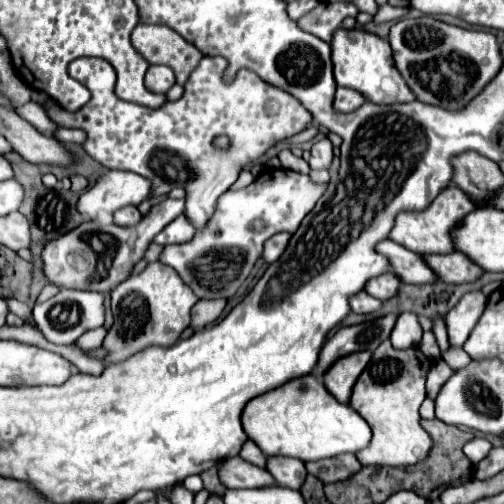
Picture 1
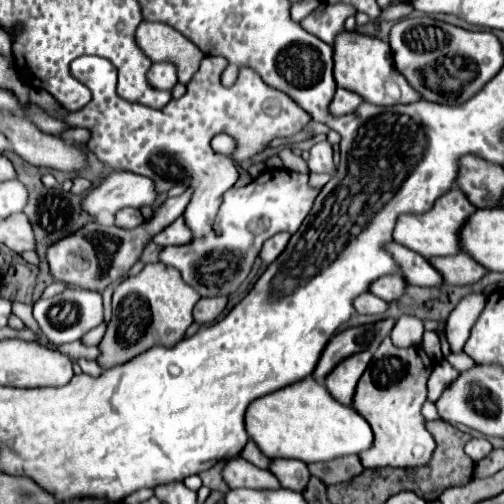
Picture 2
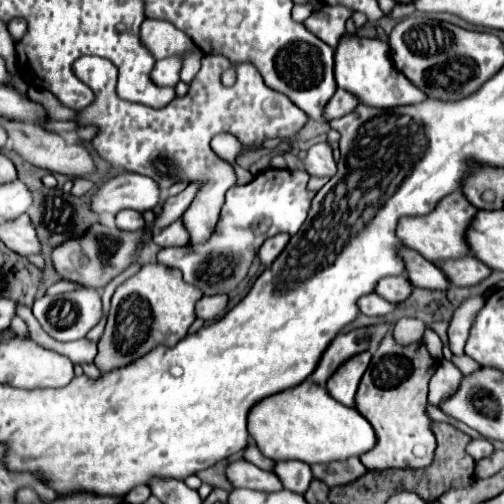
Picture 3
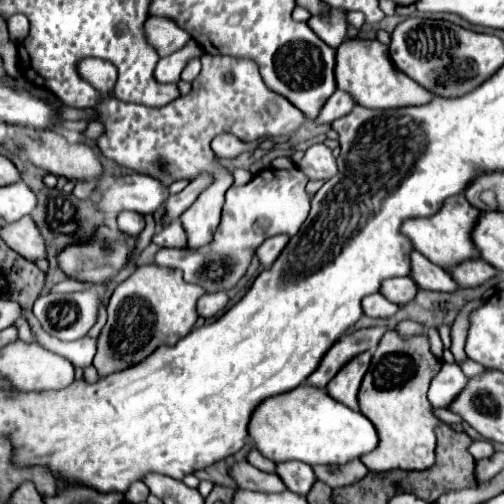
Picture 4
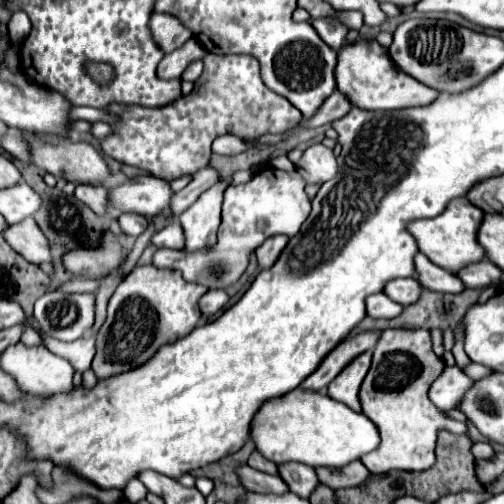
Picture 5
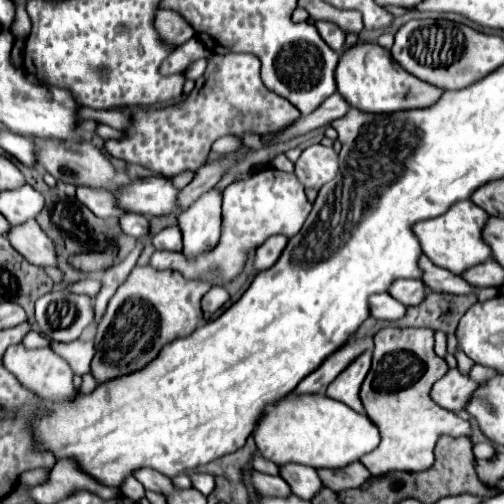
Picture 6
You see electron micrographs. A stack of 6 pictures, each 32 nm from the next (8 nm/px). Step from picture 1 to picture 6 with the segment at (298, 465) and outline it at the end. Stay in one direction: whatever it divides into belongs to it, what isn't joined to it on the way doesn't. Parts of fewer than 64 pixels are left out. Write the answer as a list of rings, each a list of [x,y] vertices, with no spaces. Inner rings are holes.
[[[286,464],[280,468],[280,476],[290,484],[292,492],[302,498],[302,500],[312,500],[316,492],[324,486],[318,472],[310,466],[300,466],[300,464]]]

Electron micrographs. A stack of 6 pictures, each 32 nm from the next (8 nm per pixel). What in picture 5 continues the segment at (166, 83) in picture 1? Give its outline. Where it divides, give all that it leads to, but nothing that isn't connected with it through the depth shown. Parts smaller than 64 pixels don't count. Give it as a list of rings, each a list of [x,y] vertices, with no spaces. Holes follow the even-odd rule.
[[[190,38],[184,46],[176,48],[174,52],[170,52],[168,56],[164,56],[164,60],[158,64],[158,74],[162,78],[178,78],[182,76],[184,68],[194,62],[194,60],[202,60],[206,56],[206,50],[198,44],[196,38]]]

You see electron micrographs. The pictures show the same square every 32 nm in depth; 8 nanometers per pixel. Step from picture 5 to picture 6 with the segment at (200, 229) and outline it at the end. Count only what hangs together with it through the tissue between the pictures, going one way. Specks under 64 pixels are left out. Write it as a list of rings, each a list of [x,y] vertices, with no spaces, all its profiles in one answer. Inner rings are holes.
[[[210,190],[196,200],[196,206],[190,206],[180,214],[180,230],[184,238],[182,254],[188,260],[216,248],[220,240],[220,204],[222,194]]]

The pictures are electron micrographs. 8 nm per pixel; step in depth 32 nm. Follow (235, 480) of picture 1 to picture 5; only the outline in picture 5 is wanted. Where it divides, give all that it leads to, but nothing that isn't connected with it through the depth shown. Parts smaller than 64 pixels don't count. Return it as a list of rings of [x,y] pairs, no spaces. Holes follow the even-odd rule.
[[[240,466],[238,476],[246,490],[252,490],[258,494],[278,494],[280,496],[280,494],[288,492],[288,486],[284,484],[284,480],[280,476],[270,476],[270,474],[258,472],[250,466]]]

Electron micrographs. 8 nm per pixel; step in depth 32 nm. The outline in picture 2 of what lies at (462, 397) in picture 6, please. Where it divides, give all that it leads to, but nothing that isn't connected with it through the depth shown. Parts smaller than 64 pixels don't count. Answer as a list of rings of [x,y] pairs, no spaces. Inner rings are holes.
[[[448,360],[438,362],[430,374],[430,380],[428,380],[428,400],[436,402],[438,396],[442,396],[444,390],[456,380],[458,374],[460,372],[454,366],[450,366]]]

